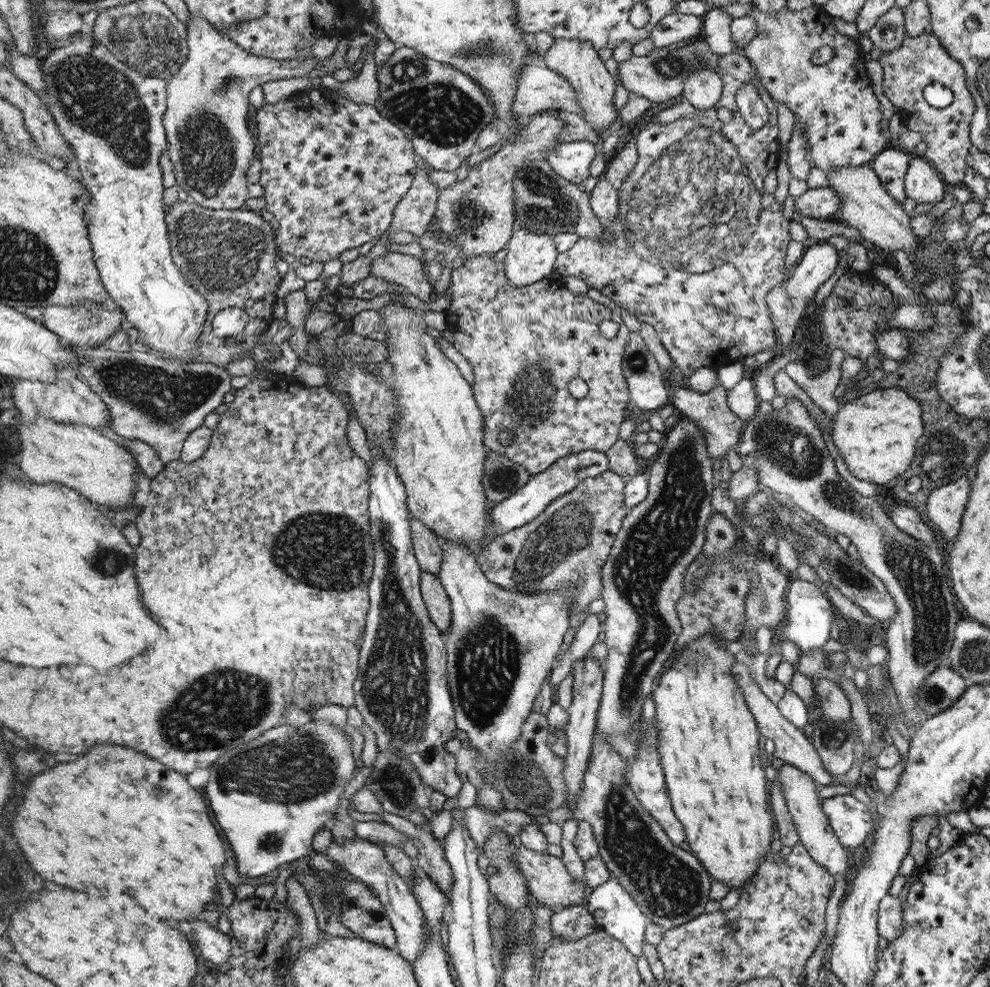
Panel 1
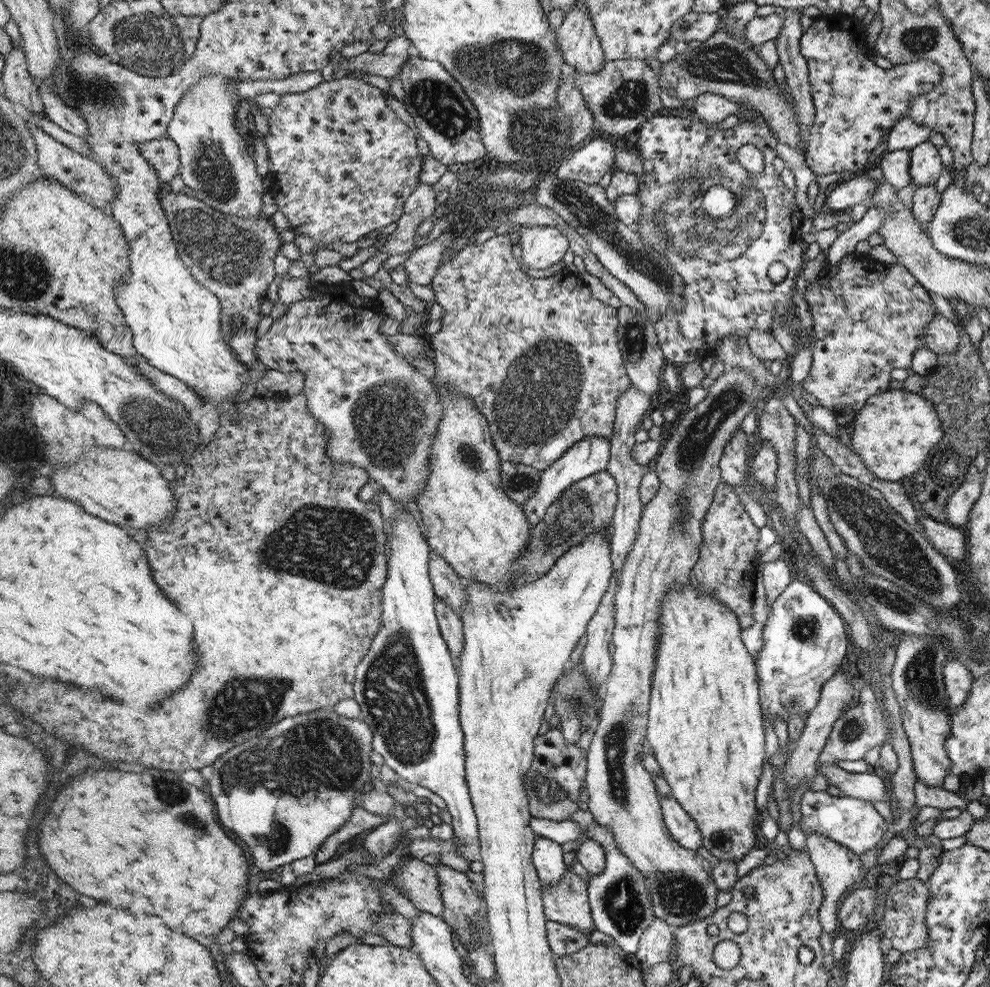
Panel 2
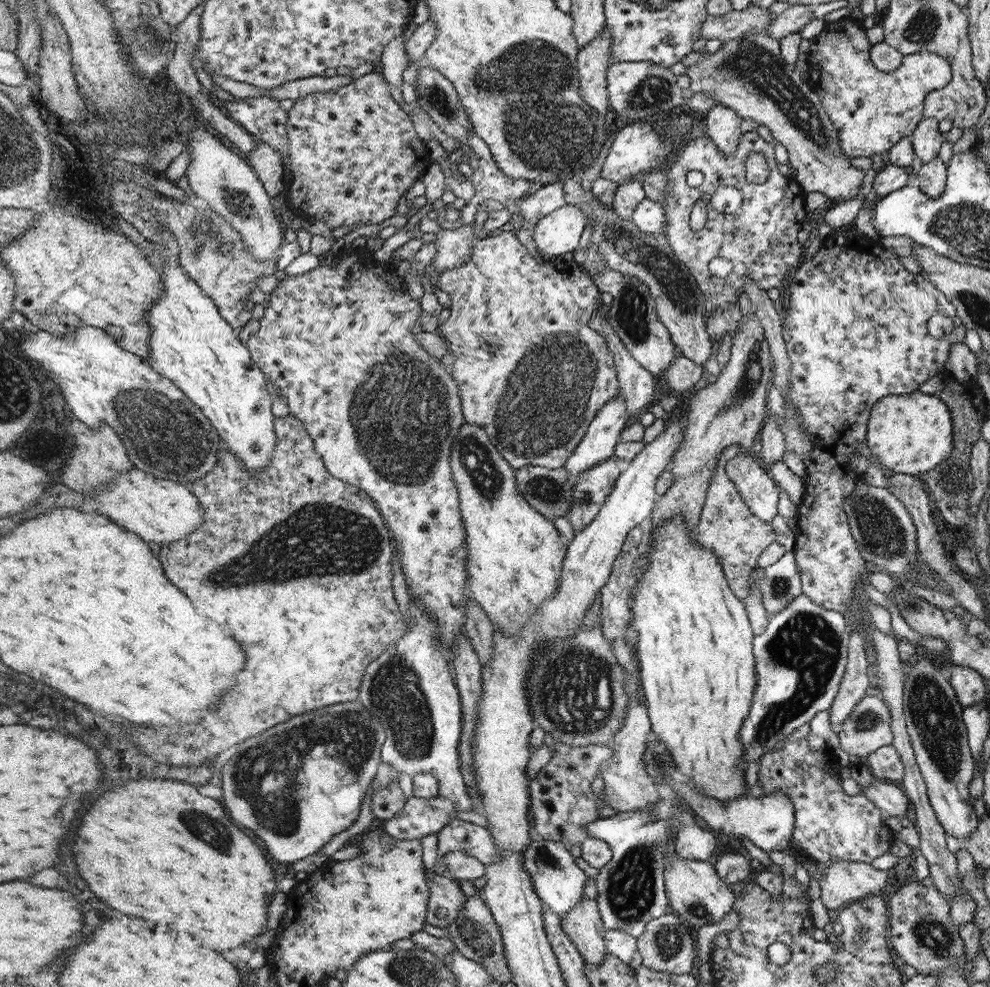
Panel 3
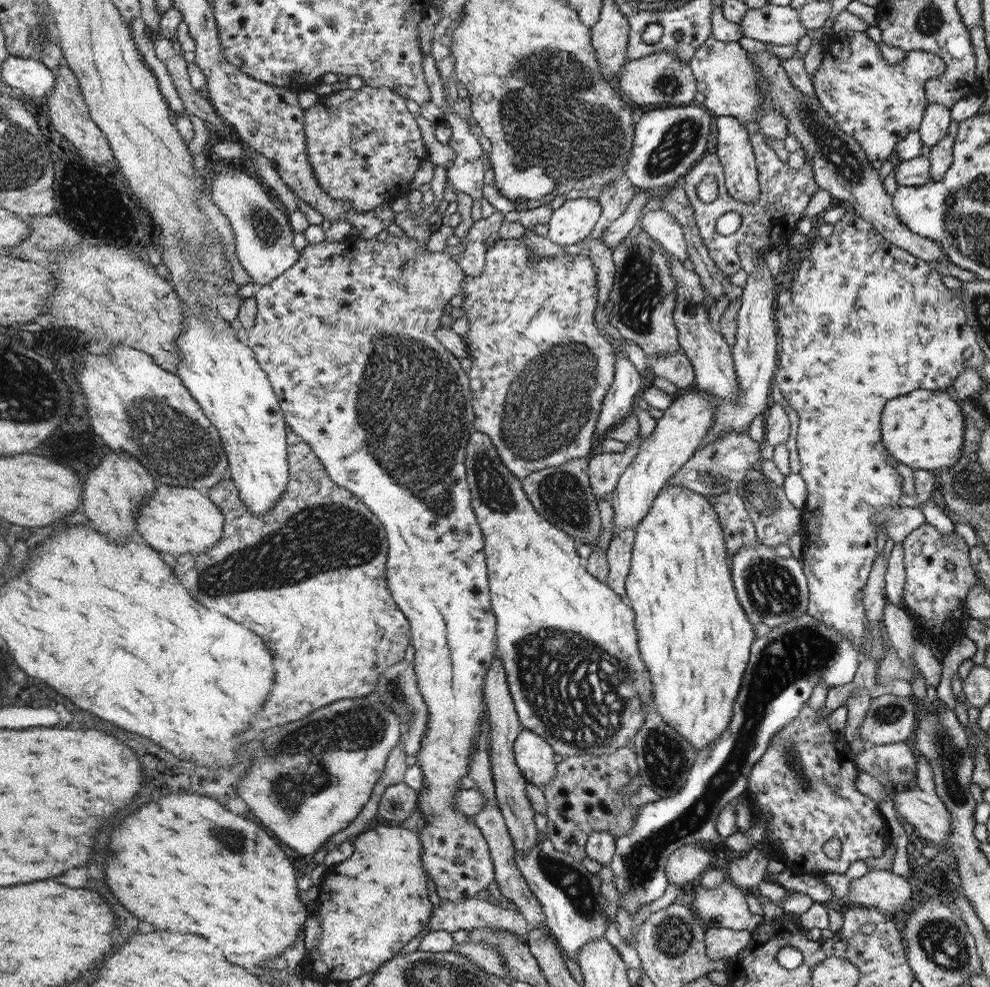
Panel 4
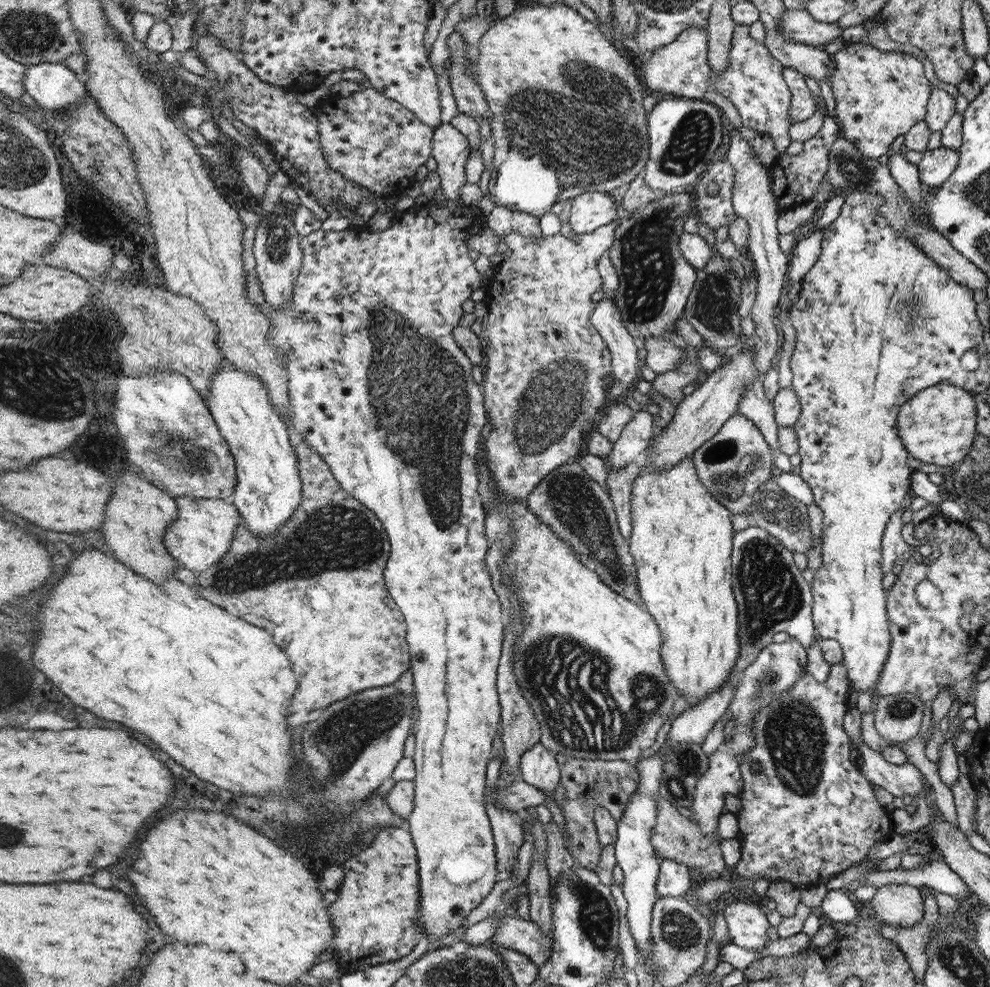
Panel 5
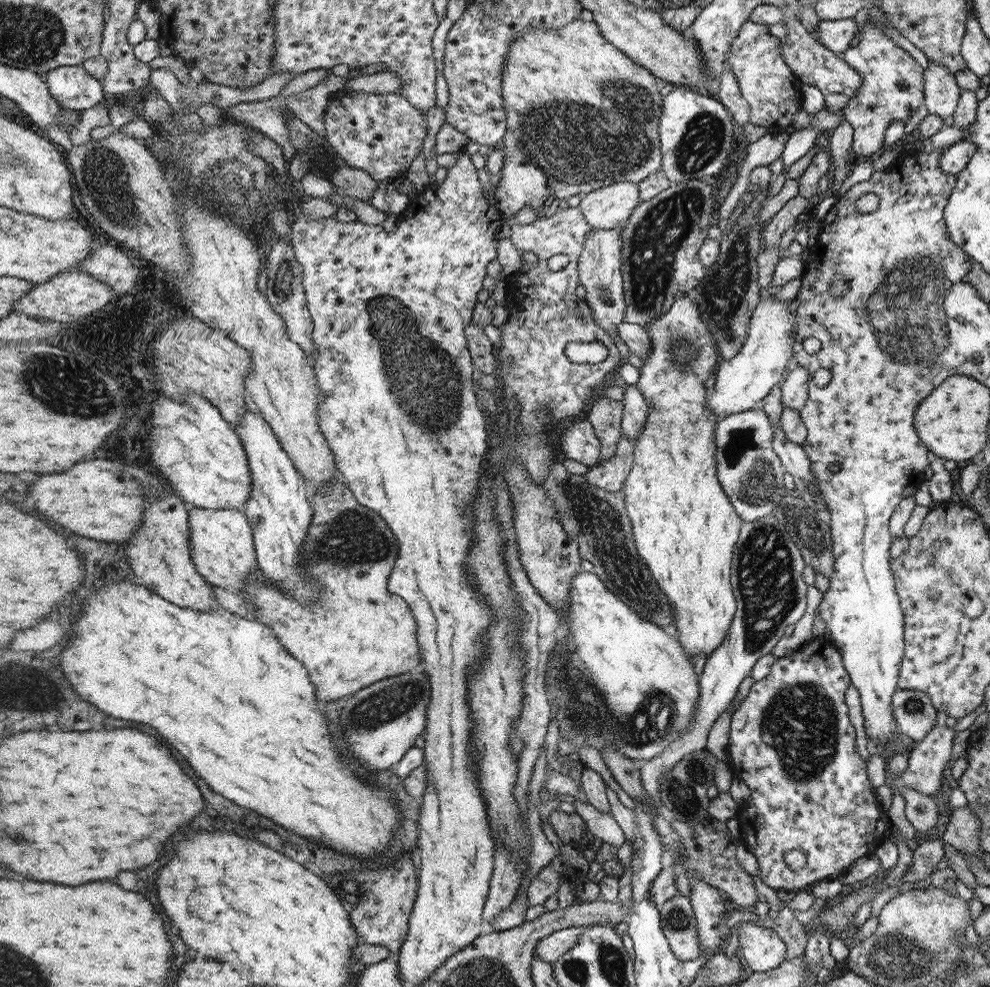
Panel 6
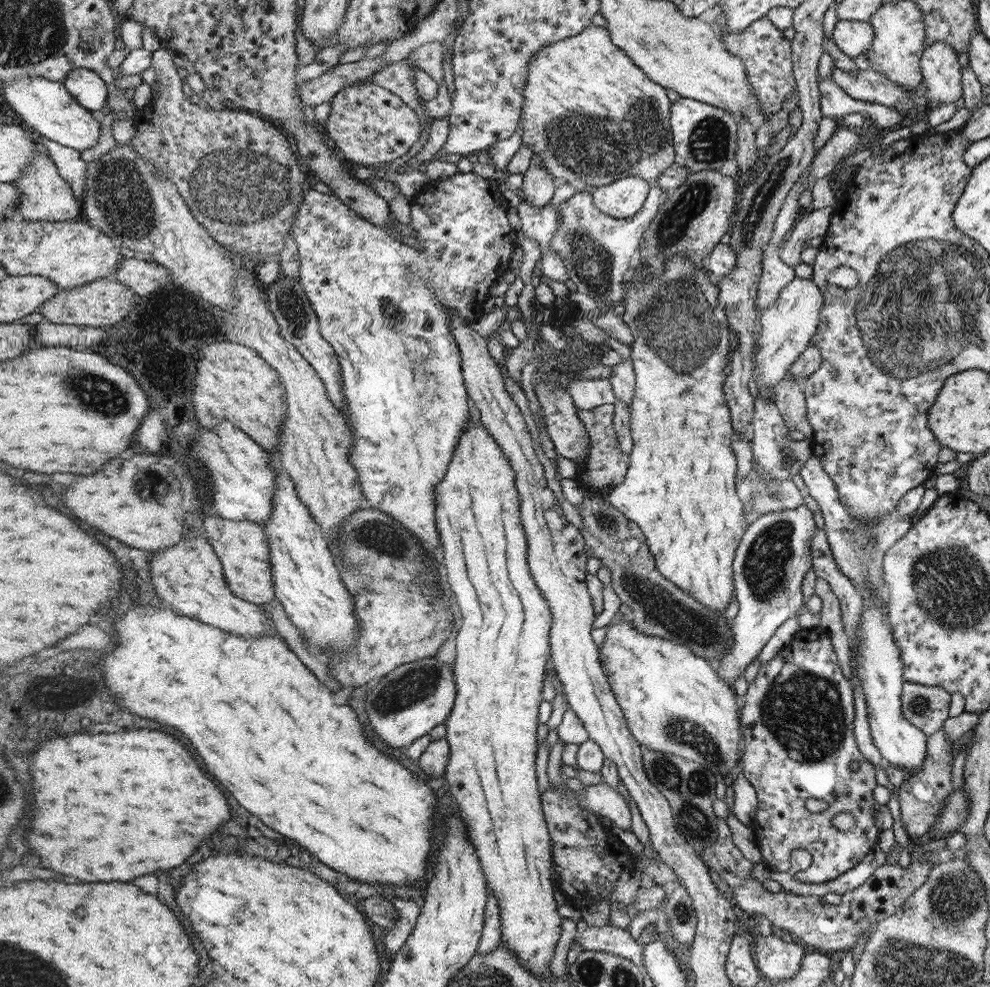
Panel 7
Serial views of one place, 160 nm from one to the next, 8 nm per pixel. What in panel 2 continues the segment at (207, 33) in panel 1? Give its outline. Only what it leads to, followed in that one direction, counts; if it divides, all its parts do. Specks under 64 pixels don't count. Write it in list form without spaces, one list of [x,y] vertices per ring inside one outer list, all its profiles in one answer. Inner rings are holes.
[[[396,37],[388,41],[385,49],[380,53],[369,53],[366,51],[350,59],[345,58],[338,63],[334,59],[329,60],[330,66],[333,66],[334,72],[340,69],[350,70],[350,76],[353,76],[356,70],[363,70],[369,75],[383,76],[384,78],[399,77],[404,63],[409,59],[412,50],[411,40],[406,37]],[[220,74],[202,76],[199,82],[191,86],[181,102],[174,109],[174,117],[169,122],[167,132],[179,148],[181,158],[181,170],[186,191],[202,202],[207,202],[210,207],[222,211],[227,215],[239,216],[239,218],[256,218],[262,212],[262,178],[256,174],[252,156],[248,156],[247,142],[234,128],[236,108],[242,97],[235,90],[235,78],[226,78]]]

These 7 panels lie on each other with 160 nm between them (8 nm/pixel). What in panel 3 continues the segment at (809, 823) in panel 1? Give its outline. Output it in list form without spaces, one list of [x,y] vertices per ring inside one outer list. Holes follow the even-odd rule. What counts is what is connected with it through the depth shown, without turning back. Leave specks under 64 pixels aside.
[[[834,859],[822,868],[821,901],[827,909],[846,908],[851,902],[882,895],[891,878],[871,864]]]

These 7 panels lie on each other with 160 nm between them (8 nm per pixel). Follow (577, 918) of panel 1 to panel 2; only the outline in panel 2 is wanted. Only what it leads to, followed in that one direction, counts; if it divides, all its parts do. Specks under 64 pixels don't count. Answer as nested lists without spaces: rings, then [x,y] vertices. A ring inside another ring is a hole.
[[[555,921],[546,923],[546,930],[549,930],[550,946],[558,956],[574,954],[590,943],[590,935]]]

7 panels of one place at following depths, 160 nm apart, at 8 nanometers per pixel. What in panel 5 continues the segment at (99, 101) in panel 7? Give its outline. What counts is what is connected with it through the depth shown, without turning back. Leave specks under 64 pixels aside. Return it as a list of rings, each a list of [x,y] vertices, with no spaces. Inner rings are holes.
[[[62,62],[27,66],[25,86],[40,107],[49,111],[66,111],[90,95],[82,77]]]

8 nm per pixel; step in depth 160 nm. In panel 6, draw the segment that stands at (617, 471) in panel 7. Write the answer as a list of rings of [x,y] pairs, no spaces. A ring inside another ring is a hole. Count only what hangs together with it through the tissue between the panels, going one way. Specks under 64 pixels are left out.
[[[598,398],[588,408],[586,418],[594,427],[600,442],[601,461],[610,459],[616,452],[621,437],[623,403],[609,398]]]

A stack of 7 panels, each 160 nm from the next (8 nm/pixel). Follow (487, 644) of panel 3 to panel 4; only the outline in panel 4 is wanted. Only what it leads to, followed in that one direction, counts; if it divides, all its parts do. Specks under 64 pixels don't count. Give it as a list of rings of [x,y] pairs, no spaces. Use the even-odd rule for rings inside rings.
[[[498,654],[495,655],[495,660],[493,660],[493,664],[487,672],[485,698],[488,704],[487,717],[491,727],[489,759],[491,760],[491,771],[493,772],[498,806],[504,818],[504,824],[508,828],[508,834],[513,838],[515,850],[520,855],[528,855],[539,843],[538,828],[536,828],[536,822],[534,822],[535,810],[532,808],[528,796],[526,796],[526,780],[516,764],[513,749],[516,737],[523,728],[517,717],[513,698],[507,685],[507,676]]]

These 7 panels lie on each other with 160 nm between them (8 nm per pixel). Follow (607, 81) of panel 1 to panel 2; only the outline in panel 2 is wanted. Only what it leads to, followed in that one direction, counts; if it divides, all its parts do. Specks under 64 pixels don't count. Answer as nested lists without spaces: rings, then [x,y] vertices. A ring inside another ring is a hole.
[[[576,3],[565,15],[564,22],[556,29],[557,49],[563,54],[568,69],[582,73],[598,72],[605,65],[595,22],[587,8]]]

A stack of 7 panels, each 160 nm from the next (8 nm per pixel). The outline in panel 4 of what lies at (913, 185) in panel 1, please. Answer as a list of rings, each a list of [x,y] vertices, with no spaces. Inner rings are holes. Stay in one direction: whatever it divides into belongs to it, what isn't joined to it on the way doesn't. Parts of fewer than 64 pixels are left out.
[[[928,104],[923,114],[919,129],[922,142],[926,146],[934,146],[947,136],[951,121],[951,108],[940,104]]]

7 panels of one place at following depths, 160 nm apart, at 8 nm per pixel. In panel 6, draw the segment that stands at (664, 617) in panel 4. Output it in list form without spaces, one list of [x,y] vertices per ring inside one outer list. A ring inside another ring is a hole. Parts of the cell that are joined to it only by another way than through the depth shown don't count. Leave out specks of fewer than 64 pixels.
[[[678,293],[676,300],[673,302],[672,309],[665,312],[662,317],[648,322],[644,328],[648,330],[650,343],[652,343],[652,352],[643,360],[641,364],[642,368],[639,369],[640,379],[635,386],[643,394],[647,402],[647,417],[644,426],[639,430],[637,436],[638,442],[633,446],[633,467],[624,481],[621,495],[625,501],[625,509],[628,511],[629,518],[633,523],[637,550],[644,562],[649,566],[654,580],[661,588],[660,590],[664,592],[666,598],[670,599],[675,608],[674,628],[676,628],[676,638],[678,638],[681,645],[685,648],[689,659],[691,656],[700,654],[700,652],[705,652],[709,657],[713,653],[713,650],[718,649],[725,641],[726,633],[729,632],[730,625],[732,625],[734,615],[737,612],[737,598],[734,598],[733,586],[730,586],[730,560],[733,560],[732,550],[736,548],[736,544],[741,536],[741,529],[744,525],[744,521],[738,516],[718,480],[715,430],[719,422],[717,416],[707,405],[708,390],[706,389],[706,381],[715,373],[720,356],[716,350],[712,334],[710,334],[707,325],[700,318],[698,304],[689,297],[689,294]]]

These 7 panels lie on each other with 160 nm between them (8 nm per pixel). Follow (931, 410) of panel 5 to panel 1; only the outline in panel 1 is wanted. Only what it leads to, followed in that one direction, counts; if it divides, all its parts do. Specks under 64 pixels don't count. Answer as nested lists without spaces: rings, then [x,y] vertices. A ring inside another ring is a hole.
[[[900,387],[877,389],[864,395],[859,395],[846,404],[841,404],[838,413],[832,418],[831,436],[838,453],[843,458],[852,476],[866,482],[874,483],[883,489],[911,467],[916,453],[918,438],[924,434],[922,422],[922,406],[906,394]]]

